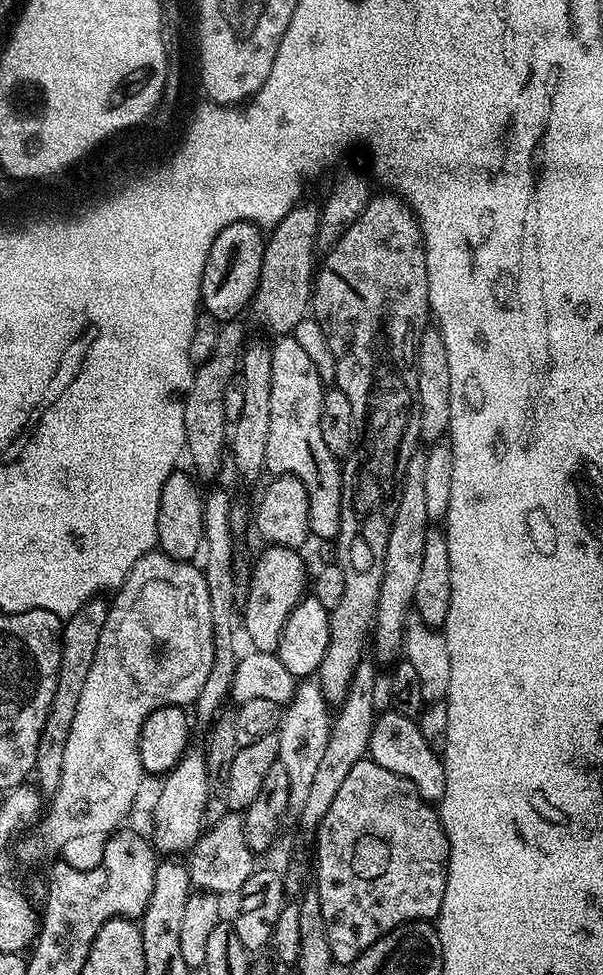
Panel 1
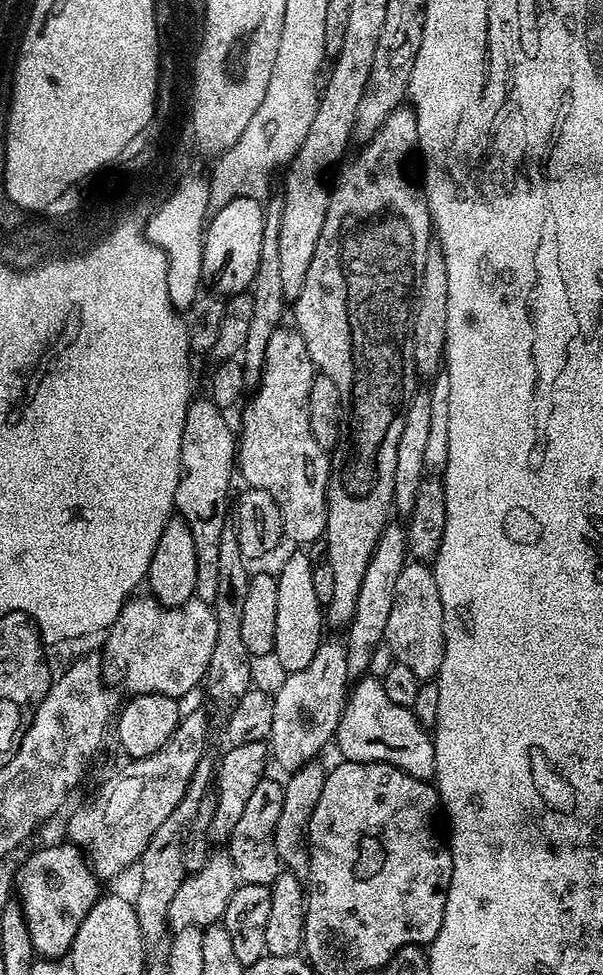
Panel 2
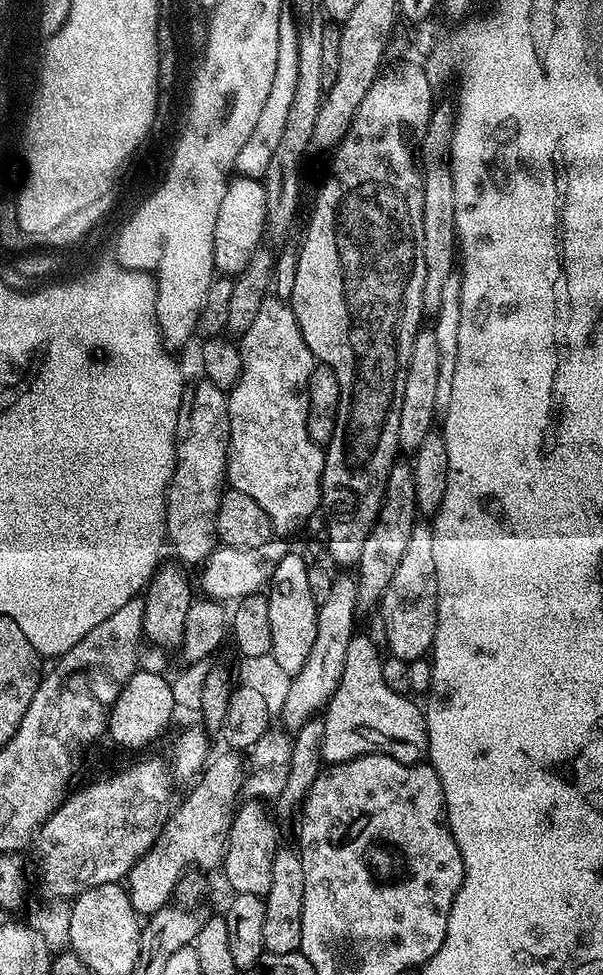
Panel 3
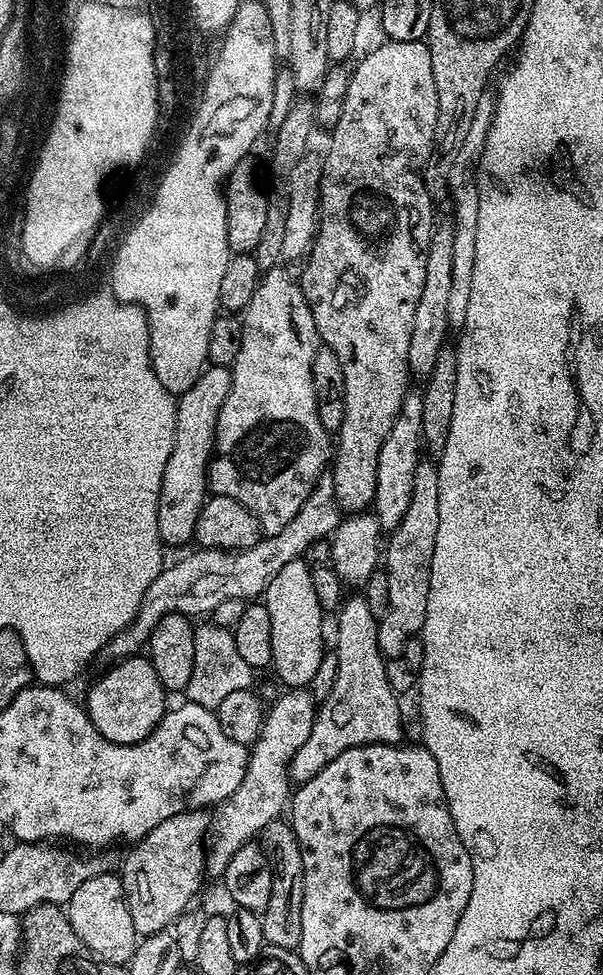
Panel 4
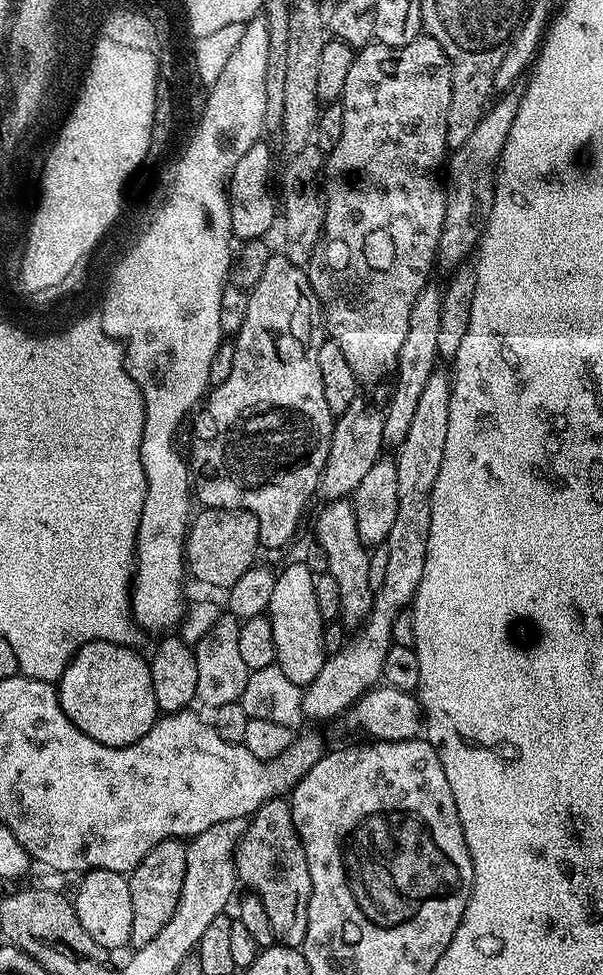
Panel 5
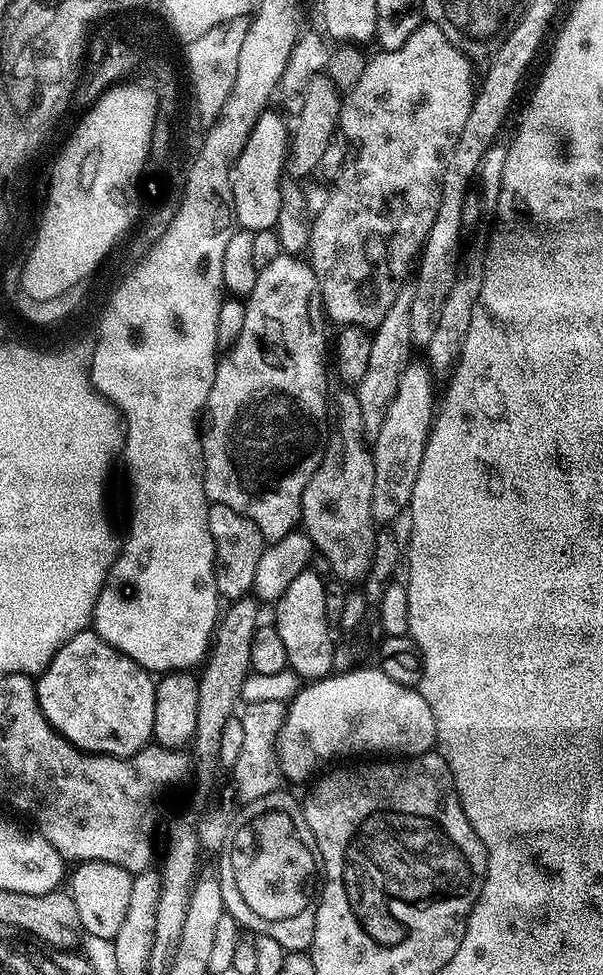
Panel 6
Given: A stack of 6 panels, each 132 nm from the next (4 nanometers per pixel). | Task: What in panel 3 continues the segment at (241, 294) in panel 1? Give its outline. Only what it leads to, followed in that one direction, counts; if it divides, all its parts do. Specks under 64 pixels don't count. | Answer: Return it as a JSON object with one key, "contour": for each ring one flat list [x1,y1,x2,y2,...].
{"contour":[[237,175,229,179,226,194,218,206,218,222,214,222,214,262,220,274,238,274,246,270,250,254,261,247,266,236,266,190,255,176]]}

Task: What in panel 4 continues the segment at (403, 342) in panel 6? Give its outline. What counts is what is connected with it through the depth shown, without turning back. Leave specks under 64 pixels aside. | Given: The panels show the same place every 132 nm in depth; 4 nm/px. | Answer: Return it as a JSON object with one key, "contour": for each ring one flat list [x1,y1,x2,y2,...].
{"contour":[[325,474,321,476,320,483,310,494,310,498,306,498,302,510,298,510,298,514,294,514,294,519,286,525,286,530,282,530,282,534,262,538,254,547,243,548,241,552,205,548,182,557,177,564,169,563,160,571,158,578,150,582,150,590,146,590,136,616,118,634,114,634,114,638,110,638,106,647,109,661,119,662,137,655,147,645,154,626,167,612,186,609,189,617,196,618,199,612,212,613,215,608,222,606,222,602,230,598,248,602,253,598,263,597,270,581,277,576,278,570,282,570,286,562,301,559,305,555,304,551,311,544,318,543,323,536,324,539,331,537,341,519,342,513,336,505,332,477]]}

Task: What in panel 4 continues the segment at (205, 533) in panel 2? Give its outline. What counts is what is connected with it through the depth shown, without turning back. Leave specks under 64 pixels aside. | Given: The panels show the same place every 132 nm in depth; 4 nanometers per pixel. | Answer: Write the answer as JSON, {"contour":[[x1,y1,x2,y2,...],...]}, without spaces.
{"contour":[[215,366,205,367,200,377,190,386,190,390,179,393,176,401,176,429,174,430,174,450,170,450,170,458,166,462,166,470,162,474,162,486,158,494,158,530,165,545,192,544,196,534,198,514,202,514,204,502,210,495,208,487,208,464,216,446,216,427,218,414,222,410,222,402,230,394,232,373,228,368]]}

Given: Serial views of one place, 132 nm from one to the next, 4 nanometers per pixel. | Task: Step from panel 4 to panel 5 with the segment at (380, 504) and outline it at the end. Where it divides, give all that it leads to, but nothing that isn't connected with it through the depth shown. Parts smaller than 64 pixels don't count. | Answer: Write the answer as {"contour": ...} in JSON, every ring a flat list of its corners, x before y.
{"contour":[[425,284,418,298,414,298,414,310,410,310,410,326,406,330,406,338,402,341,402,350,398,350,396,355,396,385,392,388,388,408,383,411,382,434,385,445,388,446,399,446,406,438,422,389,426,387,430,374,438,368,438,322,442,322,442,291,439,287,435,288,434,284]]}

